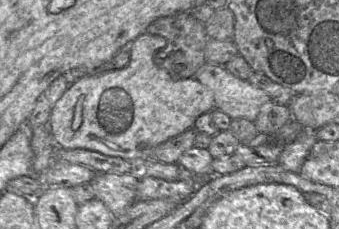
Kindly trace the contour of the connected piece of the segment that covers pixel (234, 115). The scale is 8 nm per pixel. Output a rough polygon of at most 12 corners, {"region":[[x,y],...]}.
{"region":[[206,62],[194,78],[214,108],[253,123],[271,101],[264,90]]}

